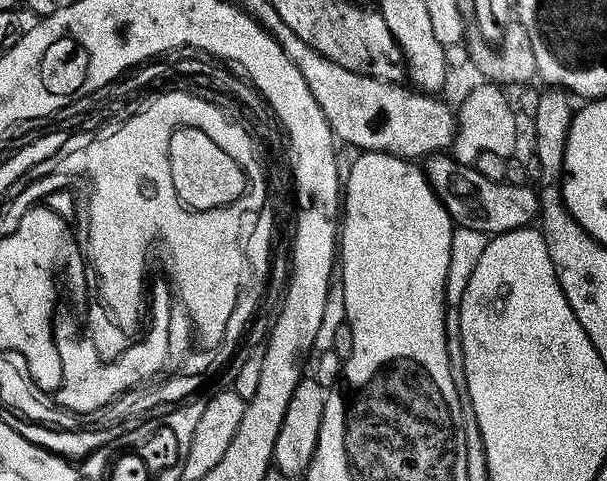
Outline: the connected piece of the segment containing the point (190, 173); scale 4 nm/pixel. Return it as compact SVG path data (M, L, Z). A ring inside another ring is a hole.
M167 123L167 149L171 153L173 161L173 171L167 173L169 185L173 191L173 199L181 203L185 209L197 209L203 211L201 215L209 215L215 211L229 211L235 207L239 201L251 195L251 185L253 177L249 177L249 169L237 159L237 145L233 143L231 149L225 149L209 131L195 123Z

